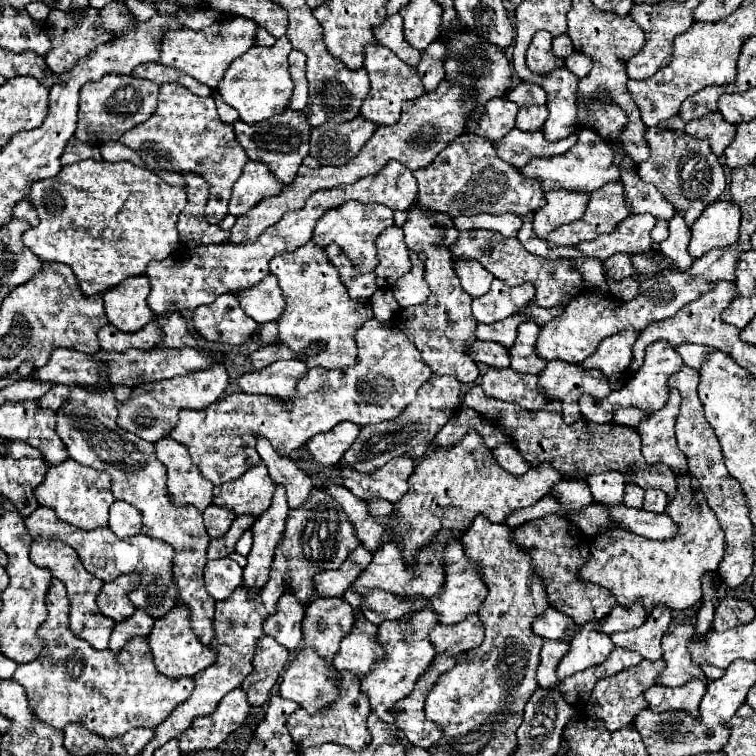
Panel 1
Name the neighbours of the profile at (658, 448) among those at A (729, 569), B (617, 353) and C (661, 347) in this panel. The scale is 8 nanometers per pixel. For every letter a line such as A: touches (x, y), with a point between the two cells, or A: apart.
A: touches (674, 428)
B: apart
C: touches (664, 405)

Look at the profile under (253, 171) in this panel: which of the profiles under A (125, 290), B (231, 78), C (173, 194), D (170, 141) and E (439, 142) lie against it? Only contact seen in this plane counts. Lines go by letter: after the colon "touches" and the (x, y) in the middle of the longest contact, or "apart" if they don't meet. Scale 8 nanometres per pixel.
A: apart
B: apart
C: apart
D: touches (234, 183)
E: touches (262, 200)

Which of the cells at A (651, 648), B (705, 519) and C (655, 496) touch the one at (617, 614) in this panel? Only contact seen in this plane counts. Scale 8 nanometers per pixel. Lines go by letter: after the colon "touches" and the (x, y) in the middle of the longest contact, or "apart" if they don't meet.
A: touches (631, 628)
B: touches (633, 604)
C: apart

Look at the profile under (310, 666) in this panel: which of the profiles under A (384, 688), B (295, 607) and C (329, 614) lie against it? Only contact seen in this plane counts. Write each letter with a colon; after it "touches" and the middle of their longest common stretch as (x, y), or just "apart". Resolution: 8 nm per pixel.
A: apart
B: touches (297, 648)
C: touches (317, 652)

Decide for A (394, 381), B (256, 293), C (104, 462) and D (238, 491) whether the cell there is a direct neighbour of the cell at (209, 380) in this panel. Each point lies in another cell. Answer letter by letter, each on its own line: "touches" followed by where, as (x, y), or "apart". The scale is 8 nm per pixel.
A: touches (193, 409)
B: apart
C: touches (130, 431)
D: apart

